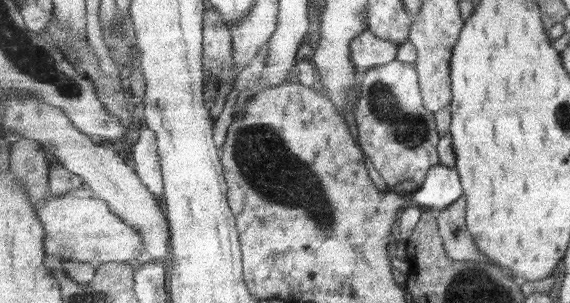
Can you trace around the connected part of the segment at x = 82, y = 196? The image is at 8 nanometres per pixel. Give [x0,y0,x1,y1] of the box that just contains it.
[36,192,144,265]

